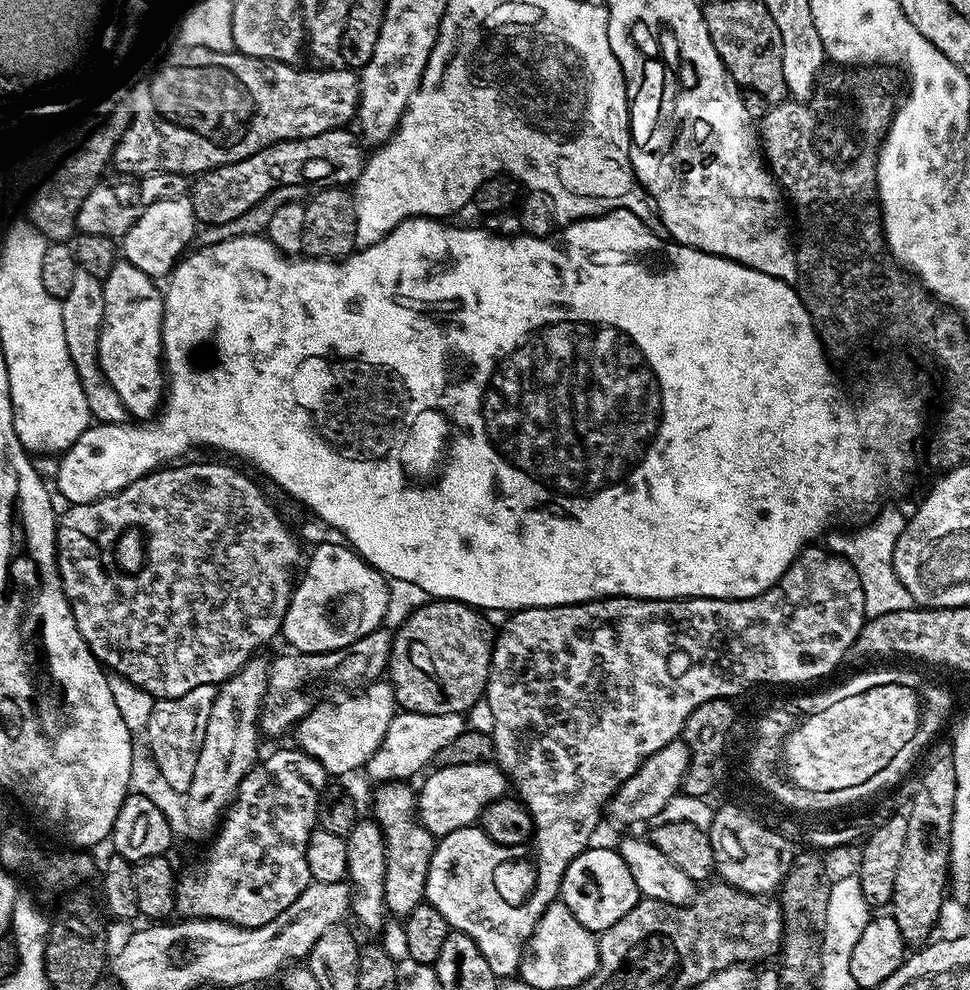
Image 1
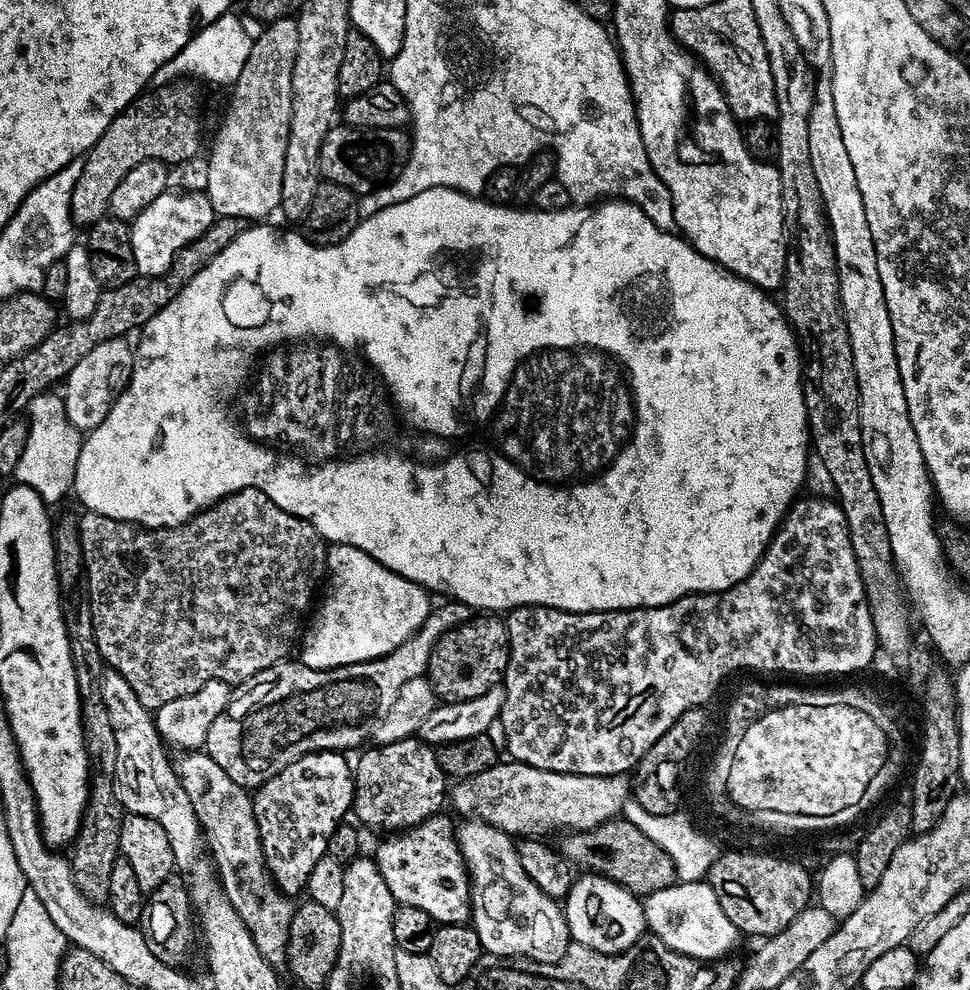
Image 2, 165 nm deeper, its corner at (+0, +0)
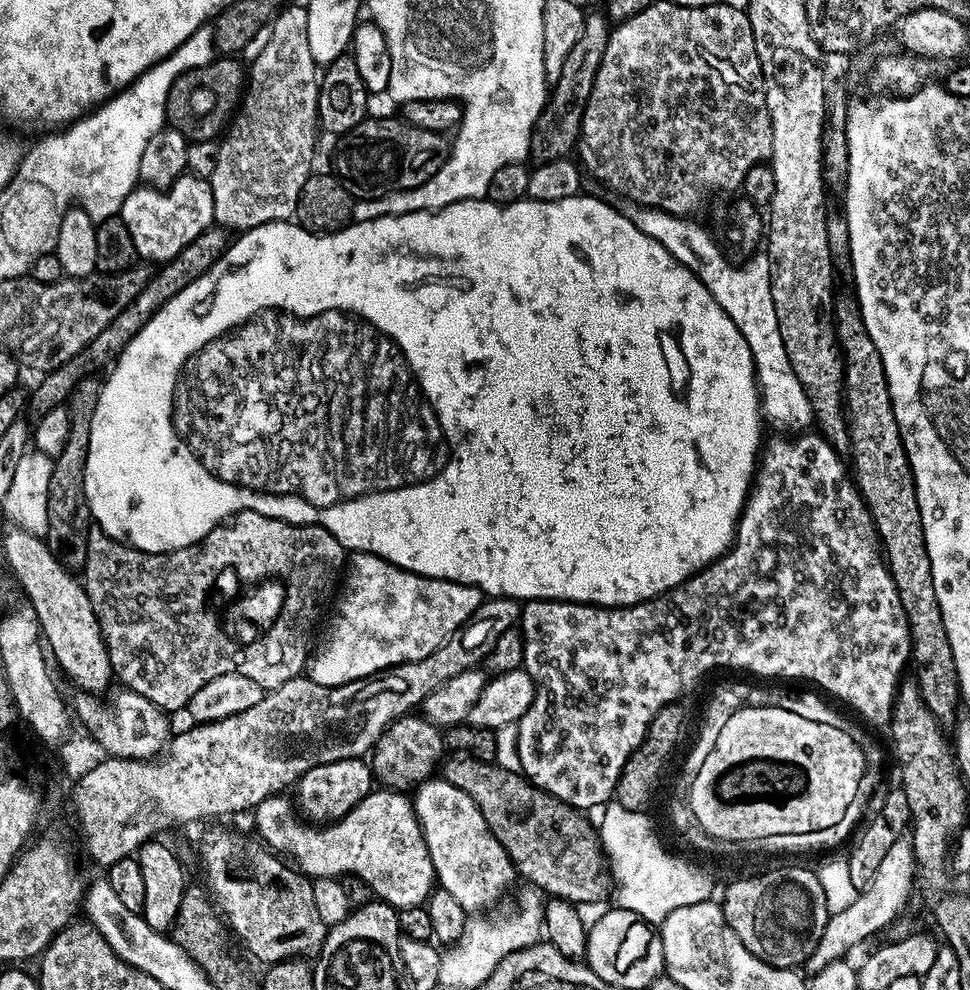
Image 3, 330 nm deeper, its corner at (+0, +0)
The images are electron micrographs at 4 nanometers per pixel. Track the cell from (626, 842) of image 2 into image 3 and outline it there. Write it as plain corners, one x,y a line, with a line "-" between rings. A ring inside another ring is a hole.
473,756
452,759
456,760
448,758
443,761
443,780
461,788
472,799
474,806
482,810
482,818
486,818
486,826
490,826
494,838
498,838
498,842
516,865
517,873
521,877
525,876
528,879
525,881
531,887
540,889
541,893
549,897
568,900
577,906
596,904
607,892
609,895
610,880
606,875
604,849
593,821
591,824
584,817
587,815
581,809
572,808
566,802
551,796
549,792
535,788
519,771
511,772
510,769
503,768
500,762
487,764
476,760

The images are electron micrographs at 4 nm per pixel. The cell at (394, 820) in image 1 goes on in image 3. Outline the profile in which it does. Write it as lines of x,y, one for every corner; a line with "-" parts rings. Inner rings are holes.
405,714
388,725
370,752
370,767
373,777
380,780
388,790
412,790
433,779
438,765
445,759
446,745
444,733
435,724
425,720
420,714

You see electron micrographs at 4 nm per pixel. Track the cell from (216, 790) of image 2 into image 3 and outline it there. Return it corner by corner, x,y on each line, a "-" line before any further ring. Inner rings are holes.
121,689
114,698
112,712
99,704
99,699
84,694
76,704
76,712
92,724
90,732
92,736
104,748
106,754
113,759
131,759
148,761
159,757
165,749
166,743
171,739
169,715
163,709
154,706
148,698
144,698
137,692

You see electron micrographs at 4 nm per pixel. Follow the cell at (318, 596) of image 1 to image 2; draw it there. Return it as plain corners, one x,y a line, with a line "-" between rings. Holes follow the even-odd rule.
332,544
328,548
326,583
322,588
322,596
323,592
324,601
321,602
320,609
318,604
315,609
316,617
312,620
312,637
305,642
304,649
301,650
300,656
298,655
299,663
314,670
377,660
379,656
390,654
399,644
406,642
415,632
420,631
428,613
434,607
433,601
428,601
429,589
402,578
397,572
392,572
379,564
370,554
349,544

